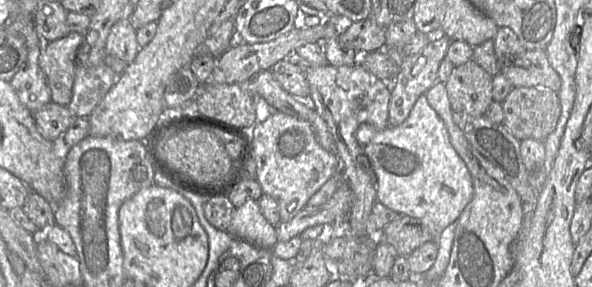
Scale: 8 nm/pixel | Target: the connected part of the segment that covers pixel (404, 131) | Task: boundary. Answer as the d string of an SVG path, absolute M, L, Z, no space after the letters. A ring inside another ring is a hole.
M426 95L418 98L408 118L398 127L388 126L384 130L377 130L364 123L358 127L355 136L374 171L377 201L398 214L427 222L432 241L438 242L442 231L457 221L472 200L474 187L466 164L453 148L444 122L429 105Z

